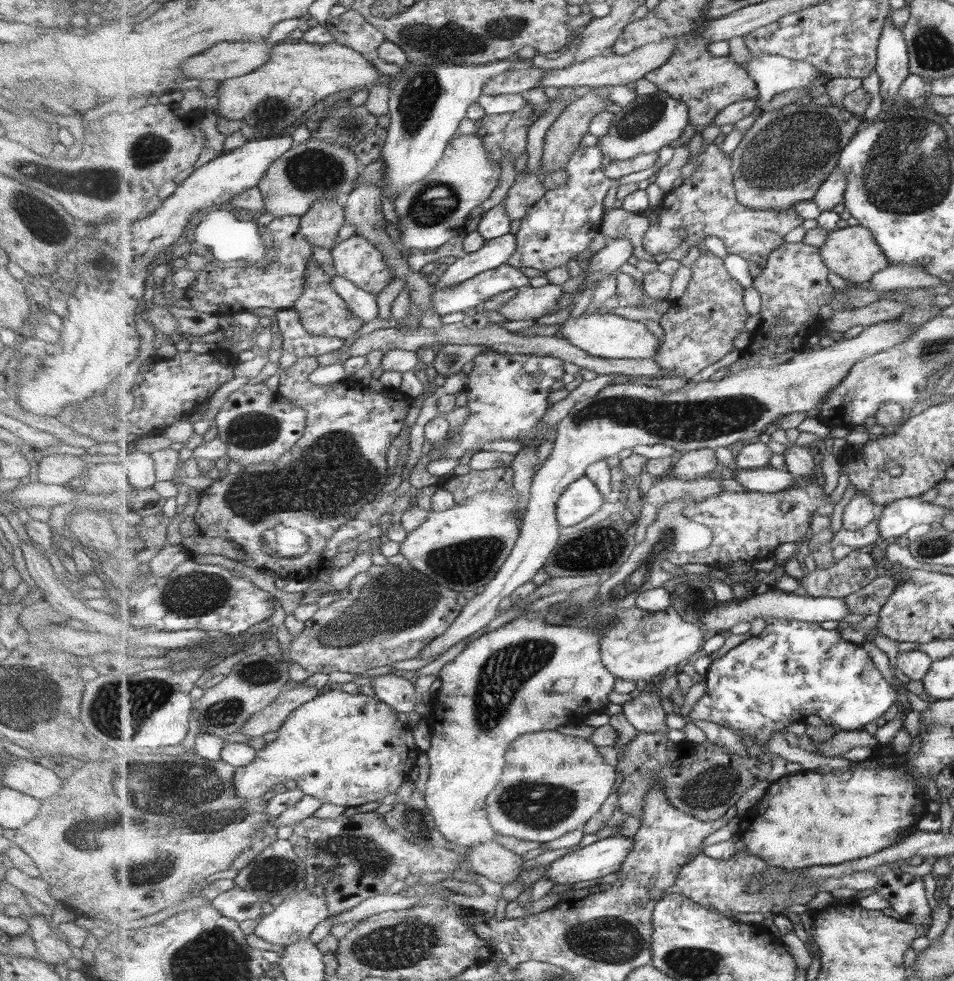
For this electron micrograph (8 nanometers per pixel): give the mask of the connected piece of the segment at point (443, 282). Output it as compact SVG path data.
M513 234L486 240L479 250L462 253L458 258L449 261L447 270L439 275L438 282L434 284L434 291L467 282L488 270L507 265L516 248L517 236Z

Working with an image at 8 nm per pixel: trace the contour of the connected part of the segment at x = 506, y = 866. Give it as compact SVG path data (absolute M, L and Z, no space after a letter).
M487 842L475 845L467 850L469 870L474 871L487 879L497 882L502 886L511 884L519 878L526 860L509 848Z

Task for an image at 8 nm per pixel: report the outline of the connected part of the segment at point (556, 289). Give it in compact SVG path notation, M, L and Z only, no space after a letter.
M551 284L542 287L523 287L518 293L498 309L506 320L537 320L540 316L558 310L558 304L565 293L561 285Z

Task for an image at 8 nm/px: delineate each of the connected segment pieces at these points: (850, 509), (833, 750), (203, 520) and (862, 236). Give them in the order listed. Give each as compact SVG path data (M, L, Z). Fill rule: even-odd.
M856 494L844 507L842 524L847 530L861 530L880 518L879 508L868 494Z
M840 730L831 740L817 744L816 749L819 754L840 757L857 746L875 748L877 745L880 745L879 738L865 730Z
M315 356L301 357L291 368L281 371L278 375L277 392L286 396L297 406L303 406L308 412L308 423L305 434L297 444L275 462L241 467L235 474L224 473L219 480L199 495L197 511L193 514L193 523L198 525L199 532L203 536L222 536L237 541L245 551L242 565L252 567L259 571L269 572L280 578L291 578L291 574L301 572L313 572L313 564L317 560L323 560L323 550L327 542L333 538L333 534L353 520L361 512L362 508L373 502L383 486L388 483L389 463L388 452L394 440L403 430L403 422L407 418L407 412L411 408L413 398L401 390L386 388L377 392L360 382L351 379L334 384L313 384L309 376L318 370L319 362ZM273 526L305 526L307 538L311 548L303 556L283 558L283 556L271 556L263 550L263 532Z
M860 225L831 231L829 239L820 248L820 253L830 272L838 274L848 283L868 285L872 276L891 265L873 233Z

